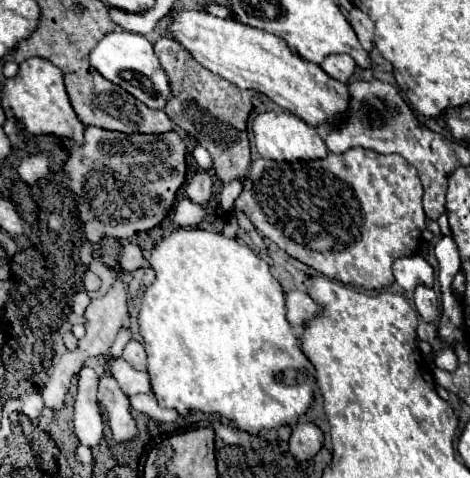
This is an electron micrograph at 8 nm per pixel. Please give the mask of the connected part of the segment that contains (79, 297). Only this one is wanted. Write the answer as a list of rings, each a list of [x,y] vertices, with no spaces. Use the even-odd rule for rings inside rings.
[[[86,291],[76,293],[76,295],[72,297],[72,311],[74,311],[76,315],[82,315],[84,309],[88,307],[88,303],[90,303],[90,297],[86,295]]]

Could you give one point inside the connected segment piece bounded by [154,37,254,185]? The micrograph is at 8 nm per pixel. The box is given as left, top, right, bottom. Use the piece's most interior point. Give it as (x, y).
(214, 111)

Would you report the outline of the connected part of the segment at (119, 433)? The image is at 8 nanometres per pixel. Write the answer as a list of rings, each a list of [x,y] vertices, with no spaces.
[[[100,375],[98,403],[106,409],[114,441],[128,443],[136,437],[136,421],[130,413],[130,399],[122,393],[112,375]]]

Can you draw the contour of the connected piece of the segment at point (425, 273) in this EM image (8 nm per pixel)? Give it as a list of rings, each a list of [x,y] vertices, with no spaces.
[[[422,255],[396,259],[392,271],[396,271],[396,283],[406,291],[414,291],[418,285],[432,287],[436,276],[432,265]]]

